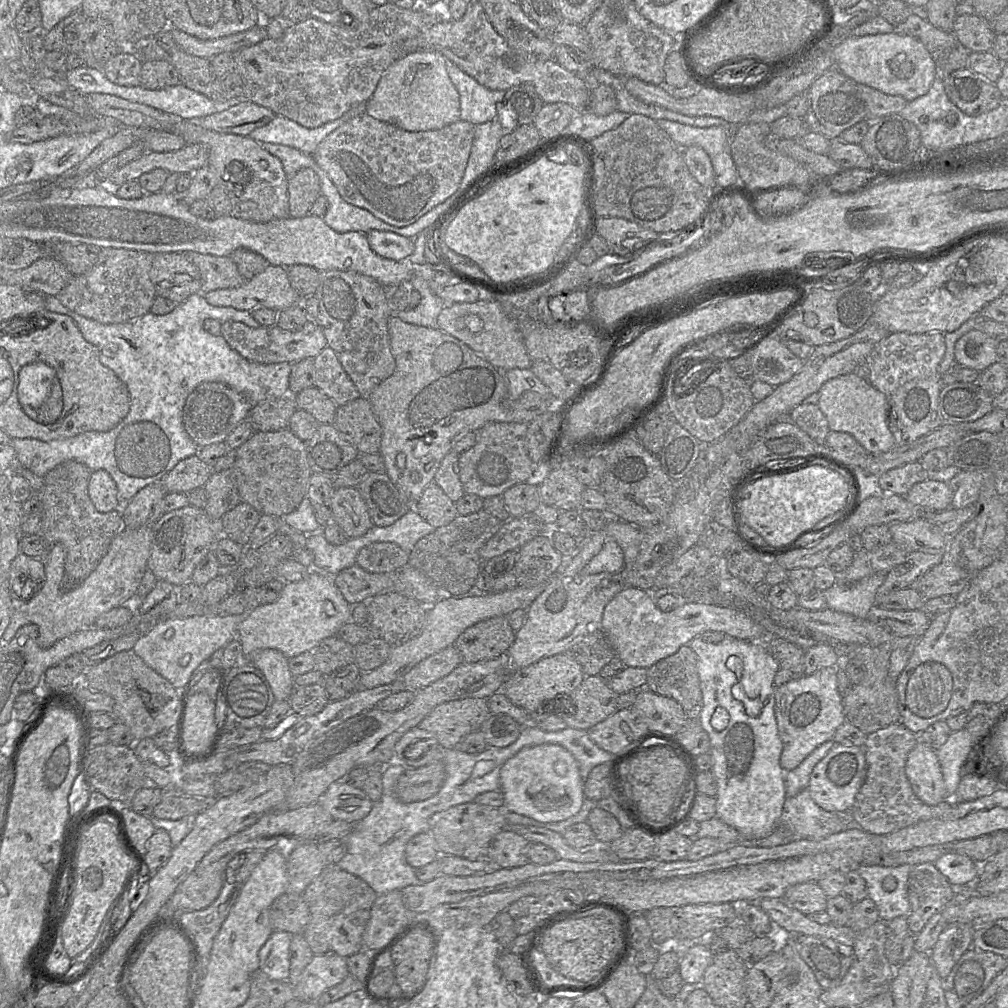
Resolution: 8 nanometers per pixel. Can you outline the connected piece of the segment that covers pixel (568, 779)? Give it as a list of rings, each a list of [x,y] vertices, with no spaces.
[[[540,744],[522,748],[507,760],[500,771],[503,808],[539,822],[558,822],[577,814],[584,802],[584,780],[578,762],[566,748],[558,744]]]

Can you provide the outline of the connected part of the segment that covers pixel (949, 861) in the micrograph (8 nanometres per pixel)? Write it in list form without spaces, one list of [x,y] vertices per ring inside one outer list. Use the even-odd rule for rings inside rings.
[[[947,853],[938,858],[934,865],[951,885],[972,886],[979,876],[981,864],[965,855]]]

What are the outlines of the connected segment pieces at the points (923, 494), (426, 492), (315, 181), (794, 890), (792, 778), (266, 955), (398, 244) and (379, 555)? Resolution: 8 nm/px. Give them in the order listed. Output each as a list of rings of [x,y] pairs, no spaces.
[[[928,478],[913,485],[904,497],[925,513],[937,513],[951,507],[953,492],[948,482]]]
[[[435,481],[430,482],[424,488],[415,510],[435,528],[448,525],[458,516],[455,502]]]
[[[311,168],[298,170],[288,179],[289,216],[301,218],[307,215],[315,200],[321,195],[321,182]]]
[[[804,882],[787,889],[784,902],[805,915],[825,911],[828,897],[816,882]]]
[[[832,740],[824,742],[815,748],[795,769],[785,772],[786,797],[794,797],[807,788],[813,768],[826,756],[834,744]]]
[[[274,931],[259,951],[259,969],[270,979],[288,981],[292,934]]]
[[[371,230],[366,233],[370,248],[379,256],[394,261],[408,261],[415,250],[410,238],[399,234]]]
[[[374,542],[363,547],[355,564],[371,573],[396,573],[408,565],[409,553],[391,542]]]

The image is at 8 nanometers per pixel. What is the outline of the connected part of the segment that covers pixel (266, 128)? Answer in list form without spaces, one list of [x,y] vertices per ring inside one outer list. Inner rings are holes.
[[[366,102],[359,103],[340,118],[317,128],[306,128],[283,116],[275,116],[266,125],[254,129],[249,137],[257,142],[282,144],[313,155],[317,146],[335,129],[365,113]]]

